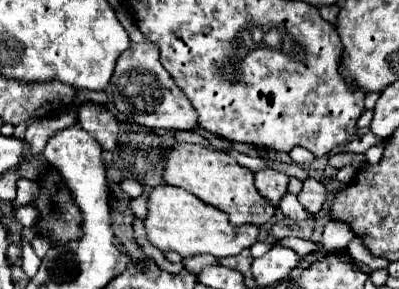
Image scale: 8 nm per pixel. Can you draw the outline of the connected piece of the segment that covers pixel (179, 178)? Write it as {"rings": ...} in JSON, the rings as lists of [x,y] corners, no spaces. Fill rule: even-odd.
{"rings":[[[175,144],[167,156],[163,180],[165,184],[185,188],[197,198],[205,200],[207,204],[221,208],[229,216],[229,222],[233,226],[241,226],[241,224],[261,226],[269,222],[275,214],[275,208],[259,196],[253,184],[253,172],[249,168],[241,166],[229,154],[217,152],[201,144]]]}

